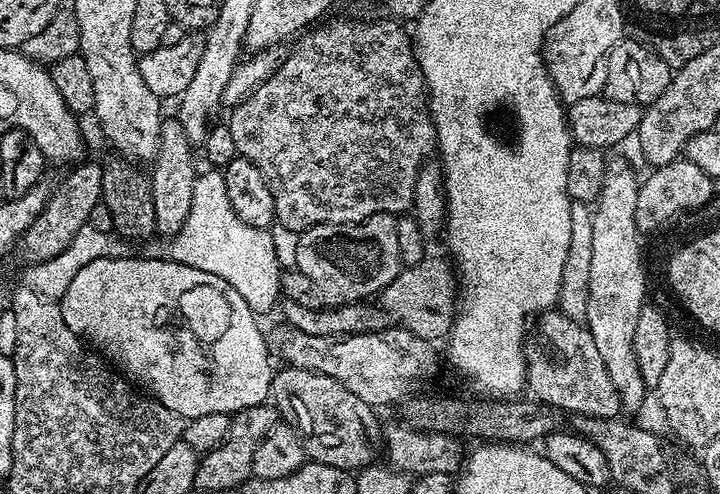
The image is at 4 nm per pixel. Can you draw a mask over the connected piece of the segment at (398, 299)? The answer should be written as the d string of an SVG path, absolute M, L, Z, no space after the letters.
M428 254L414 266L401 267L399 274L378 296L379 307L391 319L393 316L396 319L393 321L399 327L418 334L418 338L433 342L443 341L451 333L458 311L458 276L453 265L441 256Z

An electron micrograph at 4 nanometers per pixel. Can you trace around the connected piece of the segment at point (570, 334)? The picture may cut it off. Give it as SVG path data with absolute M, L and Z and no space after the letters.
M559 310L543 313L527 337L524 360L528 363L527 391L532 391L539 403L564 414L572 412L607 420L621 415L618 390L610 382L610 374L606 374L606 362L602 362L590 330L581 321L571 320Z

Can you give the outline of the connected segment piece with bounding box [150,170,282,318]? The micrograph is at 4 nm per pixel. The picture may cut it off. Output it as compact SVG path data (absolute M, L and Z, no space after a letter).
M201 171L196 177L196 186L200 191L190 204L190 218L186 218L176 236L159 241L160 248L150 252L151 259L173 260L194 266L194 270L206 270L206 274L214 274L222 278L222 282L230 282L230 286L246 298L246 306L250 306L257 317L264 318L267 312L275 310L276 303L278 308L282 300L282 269L278 254L274 254L274 238L269 229L246 226L246 222L234 214L234 206L230 206L223 171L207 171Z

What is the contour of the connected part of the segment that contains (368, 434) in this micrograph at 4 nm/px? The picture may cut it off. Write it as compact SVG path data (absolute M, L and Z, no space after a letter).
M284 366L273 375L271 395L274 397L274 407L279 419L295 428L300 440L304 444L304 455L309 461L317 464L329 464L335 468L340 468L344 472L352 472L369 467L372 460L382 448L382 424L376 421L377 409L371 404L362 402L358 394L350 394L342 382L330 378L326 374L311 372L305 368L293 368Z

